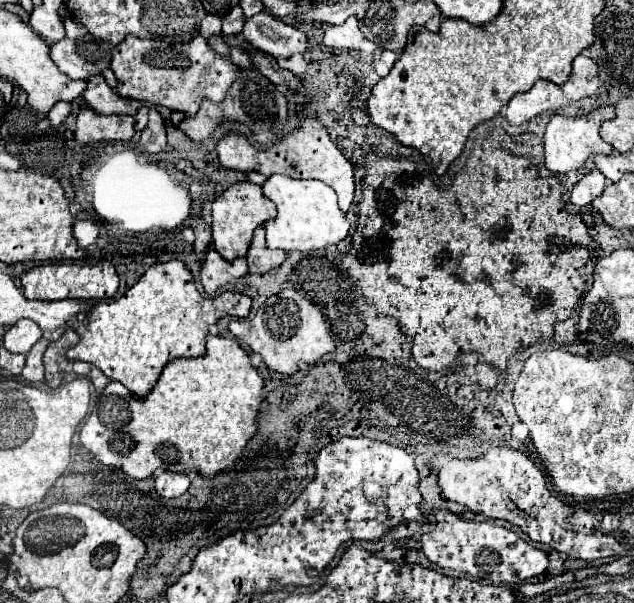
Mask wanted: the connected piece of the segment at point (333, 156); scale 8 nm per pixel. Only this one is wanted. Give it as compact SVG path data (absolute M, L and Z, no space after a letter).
M315 116L303 118L297 130L293 130L291 134L281 138L281 142L275 142L273 146L267 146L267 148L259 148L259 146L253 148L253 144L249 142L249 136L229 132L217 142L217 156L219 156L219 160L221 160L221 164L225 168L233 168L233 170L241 170L241 172L259 170L265 176L281 172L281 174L287 174L291 178L315 178L315 180L321 180L321 182L329 184L337 192L339 208L343 212L347 212L349 206L351 206L353 190L355 190L353 166L337 150L337 146L331 142L331 138L327 134L327 128Z

